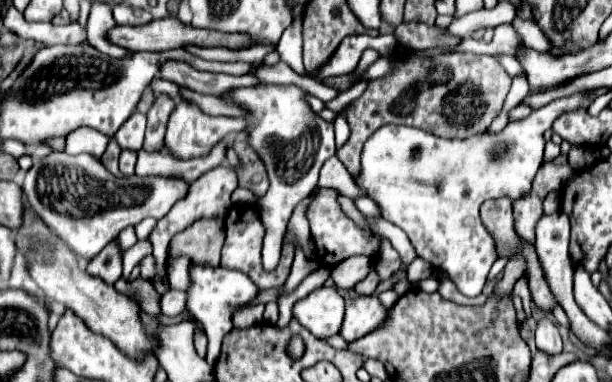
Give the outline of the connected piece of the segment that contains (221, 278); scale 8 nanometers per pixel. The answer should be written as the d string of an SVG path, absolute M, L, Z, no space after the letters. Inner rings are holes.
M190 264L190 288L186 290L186 310L192 312L192 316L204 326L204 332L208 334L208 356L206 362L214 366L216 356L220 352L220 342L224 334L228 334L232 324L232 314L238 312L242 306L246 306L250 300L254 300L260 290L258 286L242 272L228 270L222 266L208 266L208 264Z

